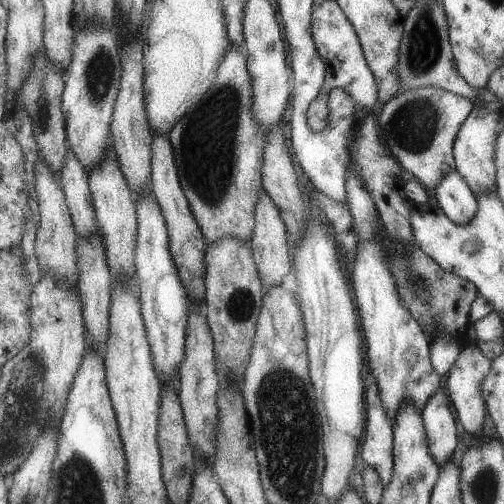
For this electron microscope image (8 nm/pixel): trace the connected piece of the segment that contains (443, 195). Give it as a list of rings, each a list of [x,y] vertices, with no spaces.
[[[453,169],[434,186],[438,208],[453,224],[467,224],[477,212],[477,200],[459,172]]]

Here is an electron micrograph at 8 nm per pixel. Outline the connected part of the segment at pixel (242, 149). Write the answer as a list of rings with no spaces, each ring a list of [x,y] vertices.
[[[230,44],[216,67],[210,89],[184,112],[167,135],[179,186],[189,210],[201,229],[204,244],[233,236],[249,242],[253,234],[252,213],[262,189],[262,153],[266,138],[252,116],[252,85],[246,68],[246,54]]]

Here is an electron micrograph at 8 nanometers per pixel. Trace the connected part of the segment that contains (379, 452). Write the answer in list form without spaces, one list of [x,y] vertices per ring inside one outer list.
[[[375,381],[365,388],[365,402],[365,438],[358,450],[360,461],[371,466],[384,486],[387,486],[393,468],[392,420],[387,418],[385,408],[381,406]]]

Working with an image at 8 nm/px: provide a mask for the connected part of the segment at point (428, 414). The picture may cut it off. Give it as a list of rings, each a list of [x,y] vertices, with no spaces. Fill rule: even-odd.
[[[440,386],[427,398],[423,410],[420,410],[429,456],[437,468],[451,460],[457,444],[457,426],[449,410],[449,401],[446,391]]]

